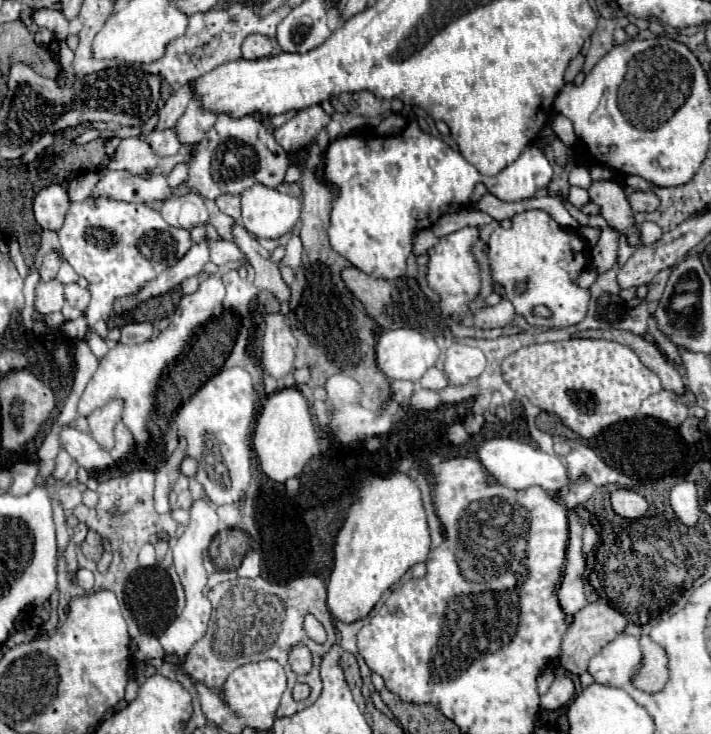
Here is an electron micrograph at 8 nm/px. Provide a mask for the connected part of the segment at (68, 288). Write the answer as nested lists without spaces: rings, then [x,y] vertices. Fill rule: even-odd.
[[[65,284],[63,288],[65,288],[65,300],[67,300],[73,308],[77,308],[77,310],[85,310],[85,308],[87,308],[87,304],[89,304],[89,300],[91,300],[89,290],[81,288],[79,284]]]

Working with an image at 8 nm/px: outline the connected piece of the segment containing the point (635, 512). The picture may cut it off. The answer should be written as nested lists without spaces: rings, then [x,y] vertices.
[[[629,490],[613,492],[611,504],[613,504],[613,510],[623,518],[639,518],[647,510],[647,500],[641,494],[629,492]]]

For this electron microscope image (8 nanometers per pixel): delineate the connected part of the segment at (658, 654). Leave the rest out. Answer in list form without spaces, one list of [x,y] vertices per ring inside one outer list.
[[[641,636],[639,644],[643,650],[643,660],[631,682],[639,690],[659,692],[667,680],[667,656],[665,656],[663,648],[653,644],[653,640],[649,636]]]

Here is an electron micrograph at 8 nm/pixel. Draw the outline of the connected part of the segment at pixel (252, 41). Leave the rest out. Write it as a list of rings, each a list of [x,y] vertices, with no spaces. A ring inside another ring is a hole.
[[[261,34],[247,36],[247,38],[243,40],[241,52],[243,52],[243,58],[245,58],[245,60],[265,58],[265,56],[271,54],[271,40],[269,40],[267,36],[261,36]]]

